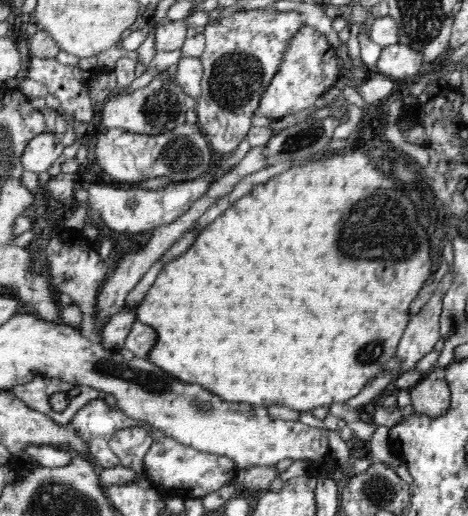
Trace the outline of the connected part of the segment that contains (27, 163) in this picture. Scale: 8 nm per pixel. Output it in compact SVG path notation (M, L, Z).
M45 132L36 135L22 153L25 170L35 172L47 171L62 154L64 145L55 134Z

